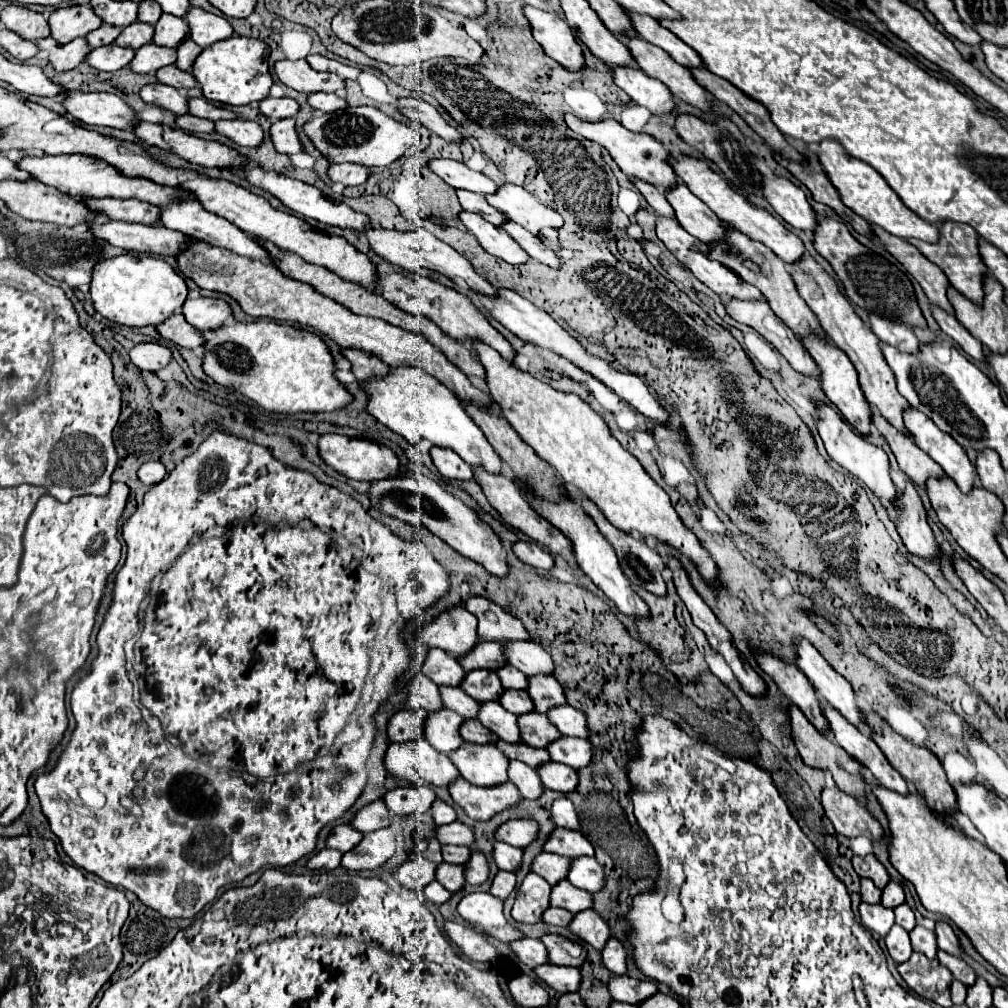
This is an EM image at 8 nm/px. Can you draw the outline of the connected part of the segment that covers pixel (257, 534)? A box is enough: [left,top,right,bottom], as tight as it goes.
[35,433,451,919]

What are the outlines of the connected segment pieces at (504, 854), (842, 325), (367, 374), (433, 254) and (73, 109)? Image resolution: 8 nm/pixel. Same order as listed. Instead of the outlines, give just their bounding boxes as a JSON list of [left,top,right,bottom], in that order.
[[493,843,523,871],[787,255,909,431],[341,349,389,381],[357,227,497,297],[63,91,139,129]]

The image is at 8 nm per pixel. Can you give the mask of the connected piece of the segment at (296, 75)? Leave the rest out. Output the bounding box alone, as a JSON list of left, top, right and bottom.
[275,59,345,93]

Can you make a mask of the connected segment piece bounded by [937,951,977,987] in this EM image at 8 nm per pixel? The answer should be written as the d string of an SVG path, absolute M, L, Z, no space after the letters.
M939 951L939 953L937 953L937 959L939 959L939 963L945 965L945 967L953 973L953 977L955 977L957 981L961 981L963 985L969 987L969 985L975 983L977 975L975 975L975 971L973 971L973 969L971 969L963 959L953 957L953 955L945 953L945 951Z

